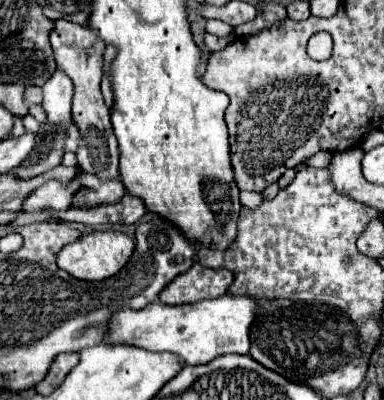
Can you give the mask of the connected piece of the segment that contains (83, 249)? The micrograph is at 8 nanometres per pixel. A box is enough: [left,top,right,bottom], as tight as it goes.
[56,232,134,282]

